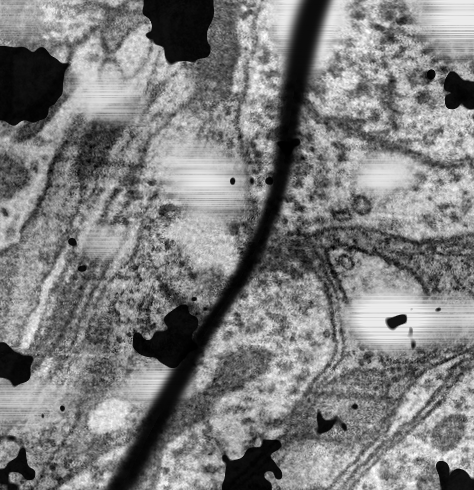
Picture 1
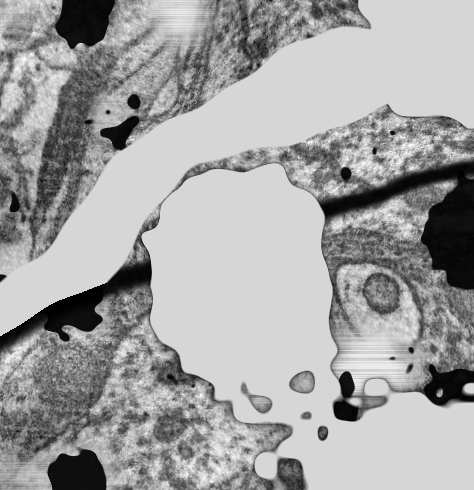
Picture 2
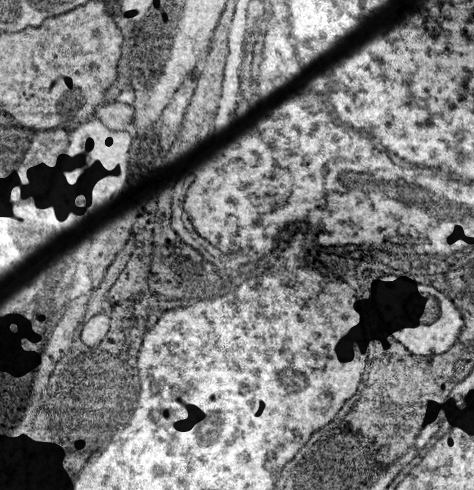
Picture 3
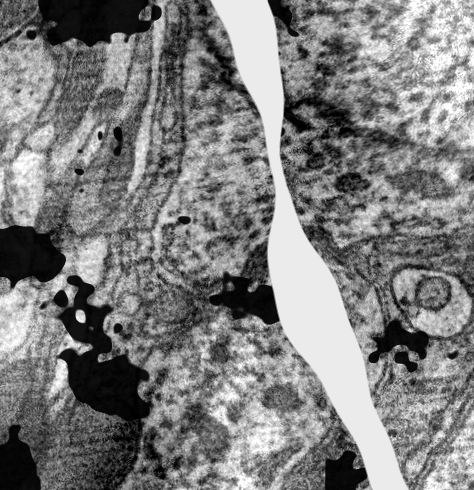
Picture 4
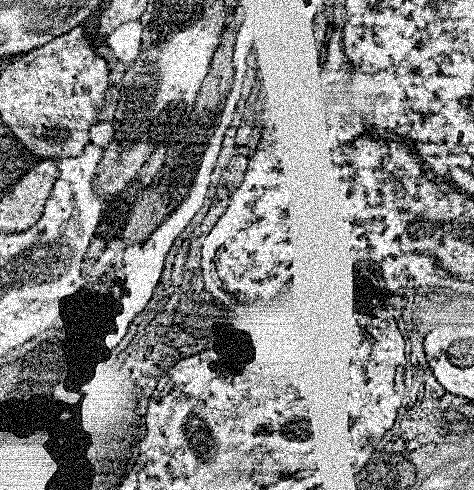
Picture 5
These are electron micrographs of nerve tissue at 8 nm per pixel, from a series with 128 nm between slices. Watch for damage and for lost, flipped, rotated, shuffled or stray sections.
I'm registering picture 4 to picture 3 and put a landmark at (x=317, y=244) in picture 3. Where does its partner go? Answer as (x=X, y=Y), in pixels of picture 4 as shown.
(x=335, y=251)

